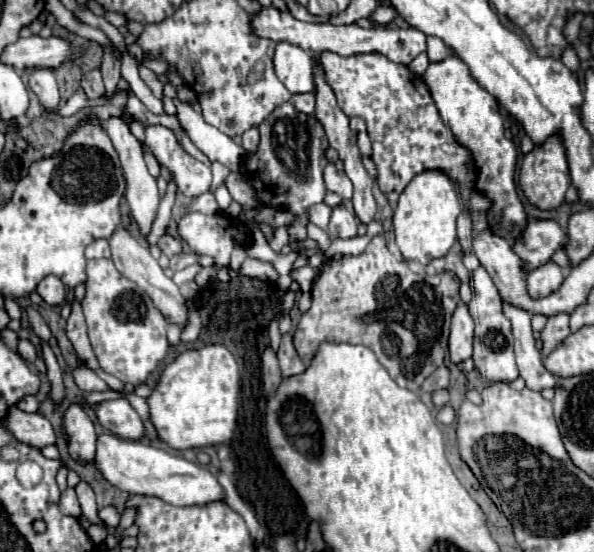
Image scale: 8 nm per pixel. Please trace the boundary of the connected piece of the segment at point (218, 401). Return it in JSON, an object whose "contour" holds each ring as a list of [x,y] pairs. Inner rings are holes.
{"contour":[[[203,345],[201,349],[189,349],[179,353],[161,373],[159,383],[147,397],[149,419],[163,443],[171,449],[183,451],[193,447],[207,447],[217,443],[229,443],[233,437],[239,405],[239,369],[233,355],[223,345]]]}

